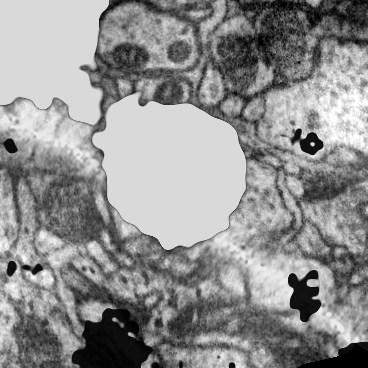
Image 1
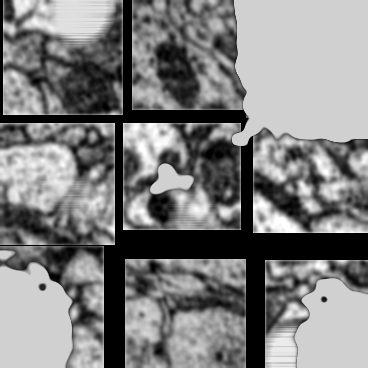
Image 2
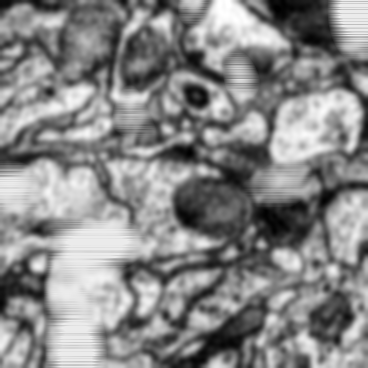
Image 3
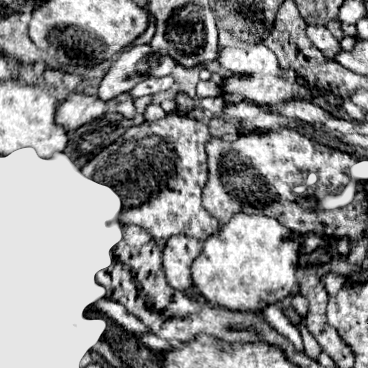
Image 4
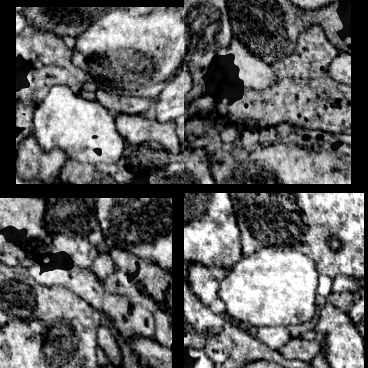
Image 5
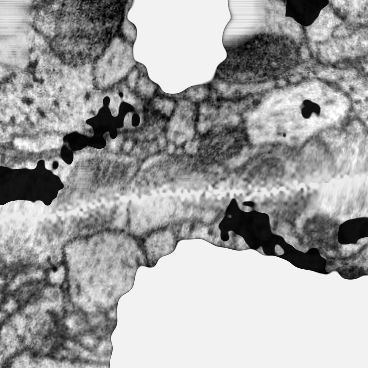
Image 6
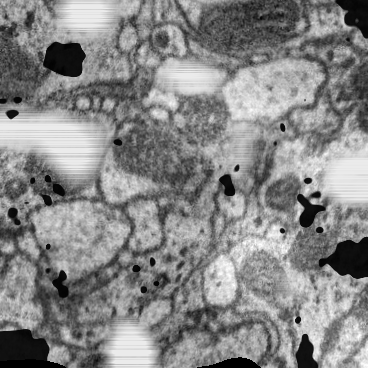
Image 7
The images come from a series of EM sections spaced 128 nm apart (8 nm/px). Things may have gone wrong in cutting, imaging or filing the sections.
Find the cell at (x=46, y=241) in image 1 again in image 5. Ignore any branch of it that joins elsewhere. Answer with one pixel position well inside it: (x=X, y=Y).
(x=83, y=257)

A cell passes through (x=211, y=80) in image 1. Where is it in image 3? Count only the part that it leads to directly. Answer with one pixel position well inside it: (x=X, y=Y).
(x=171, y=108)

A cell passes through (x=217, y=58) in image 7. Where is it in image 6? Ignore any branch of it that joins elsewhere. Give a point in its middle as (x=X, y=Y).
(x=230, y=90)

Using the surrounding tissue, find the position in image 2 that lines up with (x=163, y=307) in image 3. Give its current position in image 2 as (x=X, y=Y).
(x=334, y=169)

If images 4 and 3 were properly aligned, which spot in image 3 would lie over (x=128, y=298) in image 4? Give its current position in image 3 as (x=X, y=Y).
(x=194, y=322)

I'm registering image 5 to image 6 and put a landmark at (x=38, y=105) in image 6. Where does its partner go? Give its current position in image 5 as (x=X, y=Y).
(x=308, y=92)

